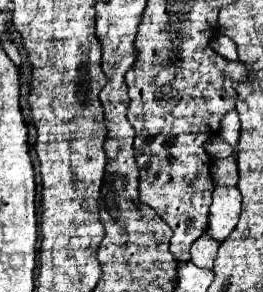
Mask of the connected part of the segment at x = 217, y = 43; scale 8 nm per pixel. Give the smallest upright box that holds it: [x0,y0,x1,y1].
[210,34,238,60]

